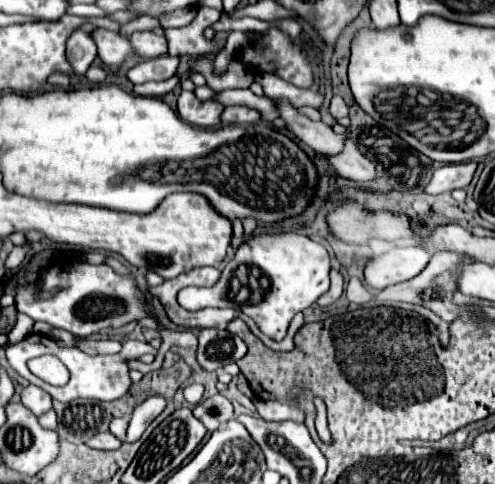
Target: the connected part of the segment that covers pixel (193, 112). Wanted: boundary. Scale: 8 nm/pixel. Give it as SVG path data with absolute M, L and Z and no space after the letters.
M181 92L177 102L179 118L201 128L213 128L221 124L219 114L223 112L223 104L219 102L199 102L191 92Z

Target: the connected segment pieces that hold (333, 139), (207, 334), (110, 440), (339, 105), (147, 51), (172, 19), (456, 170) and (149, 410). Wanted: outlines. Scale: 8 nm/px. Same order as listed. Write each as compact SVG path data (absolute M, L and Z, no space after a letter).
M275 102L279 118L285 120L287 130L293 132L303 144L321 154L339 154L343 148L343 138L335 134L325 122L313 122L303 116L295 106L287 106L287 102Z
M201 328L197 332L197 338L199 338L197 362L207 372L215 372L215 370L223 368L225 364L237 362L247 352L245 342L239 336L229 334L223 328L221 330Z
M103 432L103 434L97 434L93 436L87 446L91 448L97 448L97 450L117 450L121 446L121 440L115 438L111 432Z
M333 96L333 98L331 98L329 112L331 112L331 116L333 116L333 118L343 118L343 116L347 116L347 114L349 114L349 112L347 112L347 104L343 102L343 98L341 98L341 96Z
M151 30L145 32L133 32L131 38L131 48L133 48L133 56L139 58L159 58L163 54L167 54L167 40L163 36L153 34Z
M191 7L177 10L177 12L171 12L163 18L159 18L161 26L163 28L171 28L171 26L185 26L185 24L190 24L196 16L196 8L194 11Z
M459 162L459 164L445 164L433 172L429 186L425 188L427 194L441 194L455 188L467 188L473 174L477 170L477 162Z
M151 396L143 404L139 404L133 410L133 416L131 416L131 422L129 422L129 428L127 428L125 442L139 440L141 434L147 430L147 426L163 412L165 406L167 406L167 398L163 398L163 396Z

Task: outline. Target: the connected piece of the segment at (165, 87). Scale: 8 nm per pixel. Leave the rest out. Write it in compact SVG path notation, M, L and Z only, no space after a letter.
M173 76L169 80L163 80L163 82L145 82L145 84L139 84L135 86L135 94L137 96L149 96L149 98L157 98L157 96L163 96L167 92L171 92L179 82L179 76Z

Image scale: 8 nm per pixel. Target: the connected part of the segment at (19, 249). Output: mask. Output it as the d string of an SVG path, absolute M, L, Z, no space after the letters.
M28 243L25 246L15 246L5 260L5 267L11 271L17 271L29 251Z

